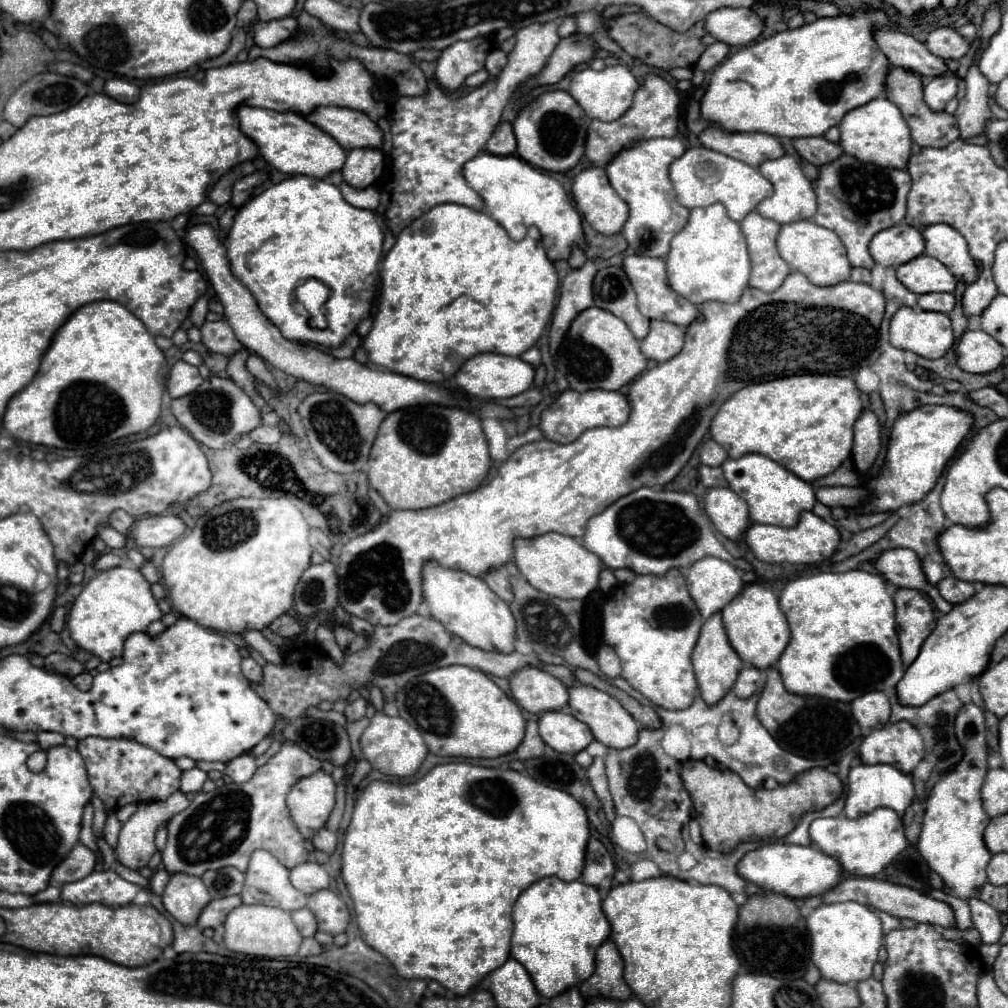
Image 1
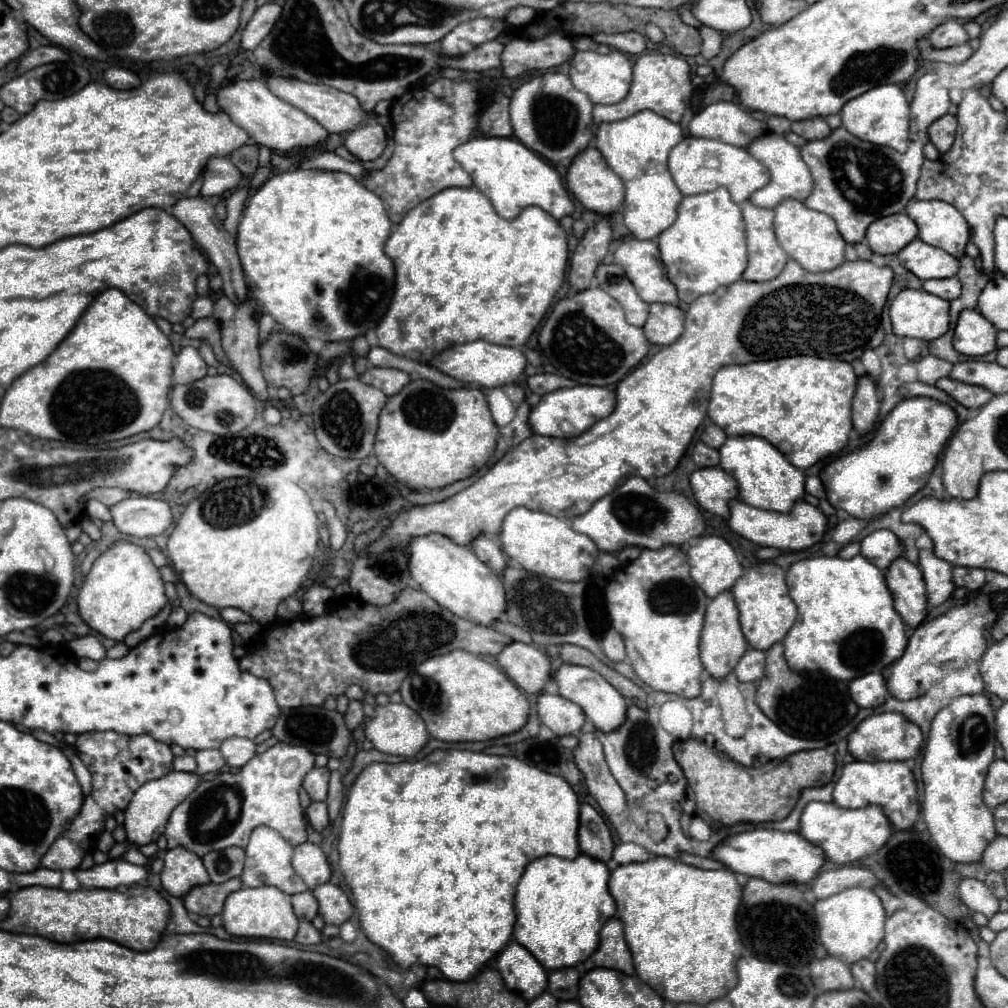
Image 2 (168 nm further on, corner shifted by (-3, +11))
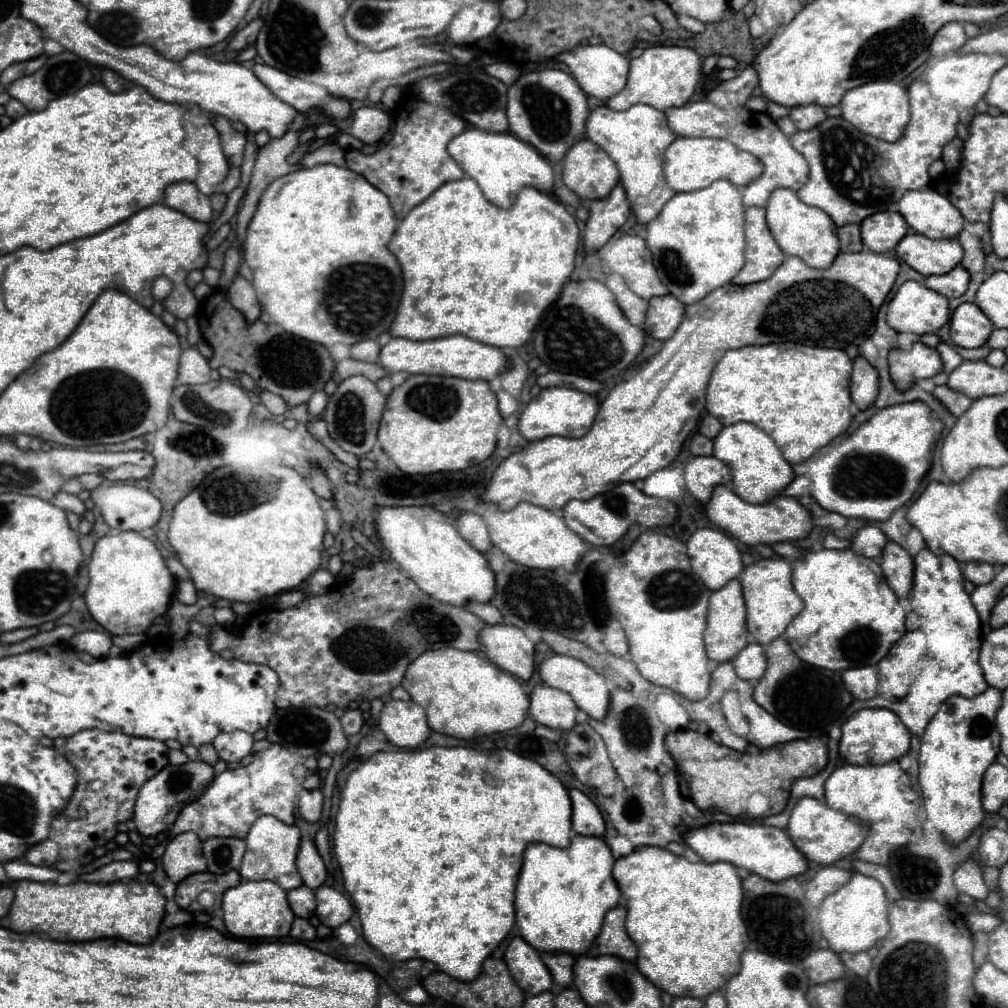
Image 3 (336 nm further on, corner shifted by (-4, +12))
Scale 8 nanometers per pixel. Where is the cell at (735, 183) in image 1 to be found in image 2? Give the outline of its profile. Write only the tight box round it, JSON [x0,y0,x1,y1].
[668,136,770,204]

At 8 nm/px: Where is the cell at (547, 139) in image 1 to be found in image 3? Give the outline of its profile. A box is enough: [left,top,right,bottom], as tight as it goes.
[507,69,587,161]

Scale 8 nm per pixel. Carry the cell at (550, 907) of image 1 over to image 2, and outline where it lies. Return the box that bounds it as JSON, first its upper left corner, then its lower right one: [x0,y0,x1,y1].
[514,854,616,972]

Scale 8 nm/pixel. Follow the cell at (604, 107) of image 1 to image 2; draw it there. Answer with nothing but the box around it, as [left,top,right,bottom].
[570,50,632,104]

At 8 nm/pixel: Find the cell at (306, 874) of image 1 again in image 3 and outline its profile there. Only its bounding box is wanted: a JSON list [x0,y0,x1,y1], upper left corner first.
[297,839,327,891]

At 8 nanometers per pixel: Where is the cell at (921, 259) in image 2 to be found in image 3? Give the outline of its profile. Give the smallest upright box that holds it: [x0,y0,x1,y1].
[895,233,963,275]

